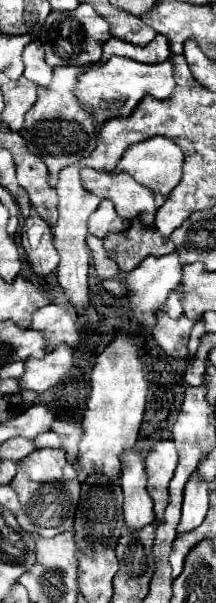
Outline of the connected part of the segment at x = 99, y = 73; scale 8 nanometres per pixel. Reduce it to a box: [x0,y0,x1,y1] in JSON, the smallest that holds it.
[75,56,177,124]

